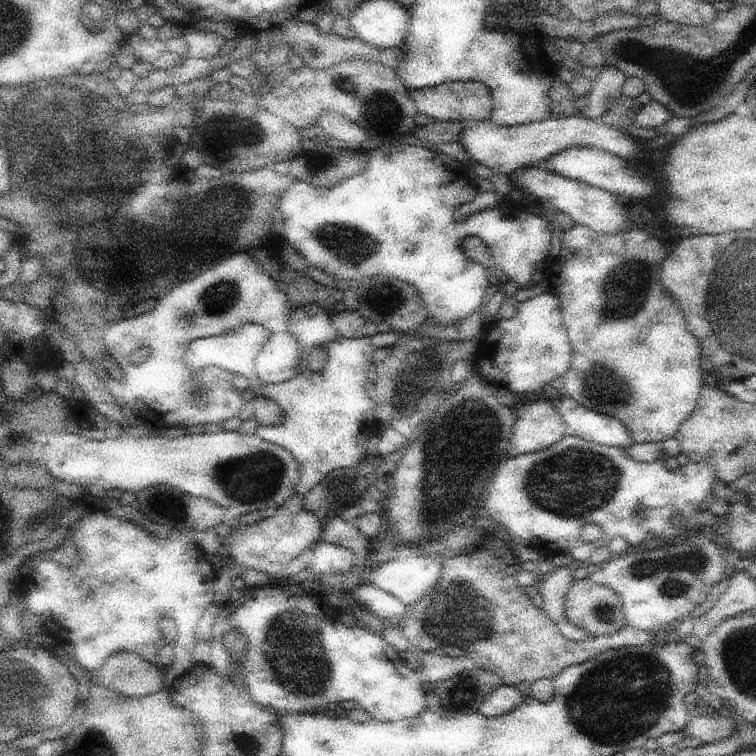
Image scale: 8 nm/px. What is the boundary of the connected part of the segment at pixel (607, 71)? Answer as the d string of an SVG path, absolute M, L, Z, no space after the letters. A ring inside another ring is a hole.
M607 65L592 83L593 87L587 99L587 105L580 114L585 118L599 120L610 110L614 100L623 96L626 80L627 75L622 70L618 70L616 66Z

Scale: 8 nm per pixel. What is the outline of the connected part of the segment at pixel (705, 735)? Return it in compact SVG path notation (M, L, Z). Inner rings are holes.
M707 715L692 716L682 732L684 738L700 739L703 744L716 743L736 735L736 720L725 717L710 718Z

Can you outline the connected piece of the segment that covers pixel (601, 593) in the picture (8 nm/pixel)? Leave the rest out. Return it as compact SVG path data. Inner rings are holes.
M591 577L576 580L568 590L565 616L594 637L612 635L626 626L618 594Z

